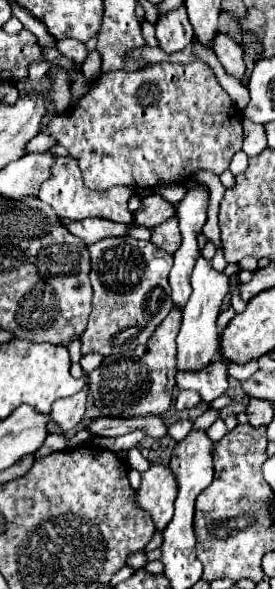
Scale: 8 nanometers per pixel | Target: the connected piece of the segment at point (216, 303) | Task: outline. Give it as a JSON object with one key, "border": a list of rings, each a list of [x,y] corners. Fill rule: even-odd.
{"border":[[[199,257],[191,275],[191,287],[193,293],[183,307],[183,323],[177,335],[177,371],[199,371],[217,359],[219,331],[215,321],[221,311],[223,297],[229,293],[229,277],[225,273],[217,273],[215,269],[211,269],[207,259]]]}

